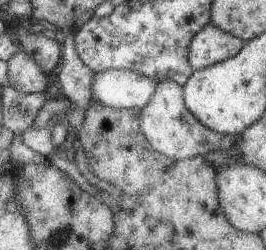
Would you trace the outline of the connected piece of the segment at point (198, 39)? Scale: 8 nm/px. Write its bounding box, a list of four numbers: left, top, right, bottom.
[187,25,243,70]

